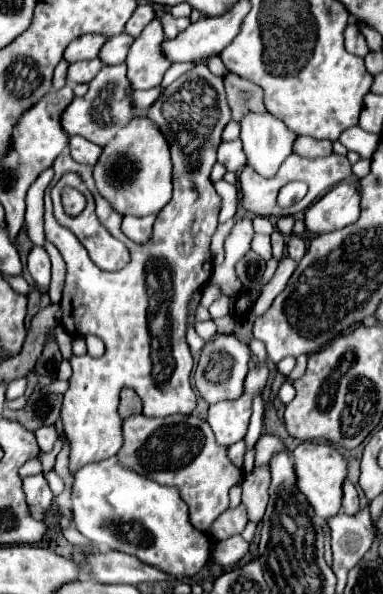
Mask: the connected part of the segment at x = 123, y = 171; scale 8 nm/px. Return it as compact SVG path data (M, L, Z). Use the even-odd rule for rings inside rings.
M135 116L133 122L123 126L119 134L103 146L99 162L93 166L93 178L97 190L109 204L123 216L147 216L159 214L163 206L171 200L171 158L169 146L159 132L151 126L145 116Z

